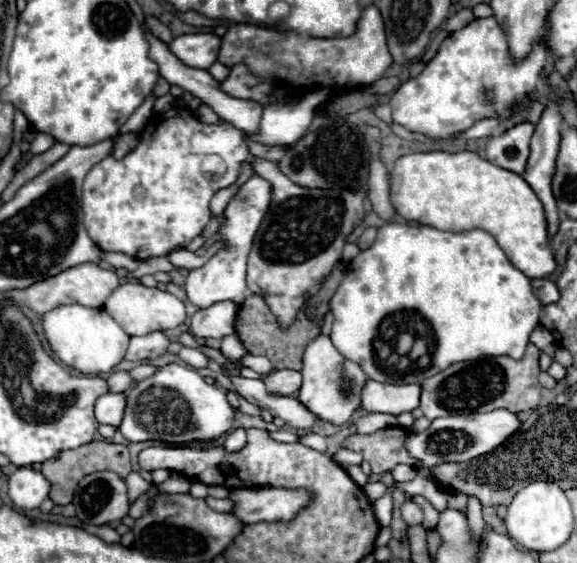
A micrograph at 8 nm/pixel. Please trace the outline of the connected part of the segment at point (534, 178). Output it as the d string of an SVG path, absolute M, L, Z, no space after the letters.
M549 105L541 117L541 121L537 123L535 135L531 139L531 155L527 161L527 169L523 173L523 179L529 183L529 187L535 191L535 195L539 197L539 201L543 203L545 209L545 219L547 219L547 231L549 237L553 237L559 231L559 215L557 215L557 205L551 193L551 177L555 173L555 157L557 157L557 149L559 149L559 127L561 127L561 117L557 113L557 105Z

